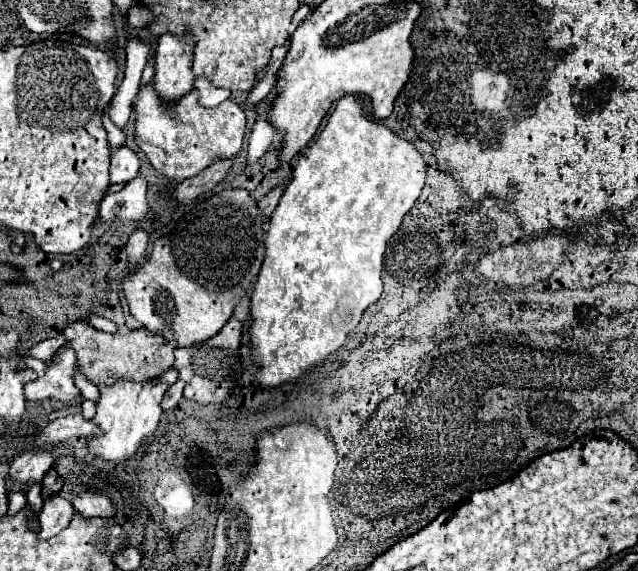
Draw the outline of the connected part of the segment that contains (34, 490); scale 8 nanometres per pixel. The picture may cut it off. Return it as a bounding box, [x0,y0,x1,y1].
[27,483,43,509]

